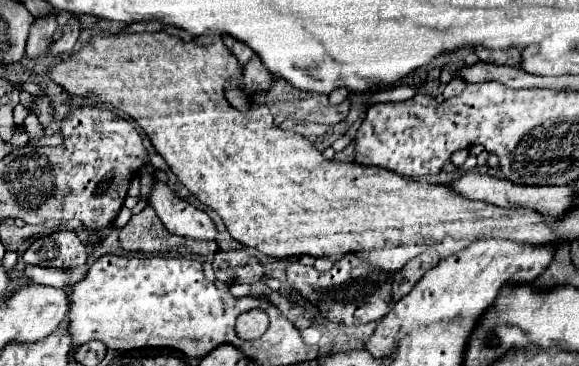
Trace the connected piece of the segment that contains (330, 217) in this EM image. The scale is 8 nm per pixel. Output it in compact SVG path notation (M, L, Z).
M101 33L97 37L91 39L91 43L83 45L83 49L75 55L71 55L69 59L63 59L61 63L53 65L49 69L49 77L59 83L69 95L83 95L89 97L93 103L103 103L103 105L111 105L119 111L123 111L125 115L129 115L131 119L139 121L141 129L147 133L147 137L151 139L153 147L157 149L157 153L167 161L167 165L171 167L171 171L181 179L181 183L205 205L209 205L213 211L217 211L221 215L221 219L227 225L227 231L233 239L237 239L241 245L247 247L255 247L261 253L265 253L267 257L273 259L285 259L285 257L299 257L299 255L315 255L315 257L339 257L341 253L349 253L349 251L367 251L369 253L369 263L375 265L375 269L385 269L385 271L397 271L401 269L409 259L413 259L415 255L419 255L427 245L435 245L439 251L439 257L445 259L457 251L461 251L463 247L467 247L471 241L481 239L481 237L503 237L503 239L513 239L513 241L525 241L525 243L537 243L537 241L553 241L553 231L549 229L549 225L545 223L545 217L541 213L535 213L531 209L501 209L497 205L489 205L485 201L473 201L467 199L459 193L455 193L449 185L431 185L431 183L421 183L421 181L411 181L405 179L397 173L385 171L385 169L369 169L357 163L337 163L337 161L329 161L325 159L309 139L305 139L299 133L293 131L283 131L279 127L275 127L273 123L273 115L269 113L269 109L265 105L257 105L257 103L249 103L249 107L245 111L239 111L235 107L229 105L227 97L225 97L225 81L241 81L243 77L243 67L237 63L237 59L233 57L233 53L223 45L221 35L203 35L195 41L181 41L175 35L167 35L167 33L131 33L131 35L111 35L111 33Z

